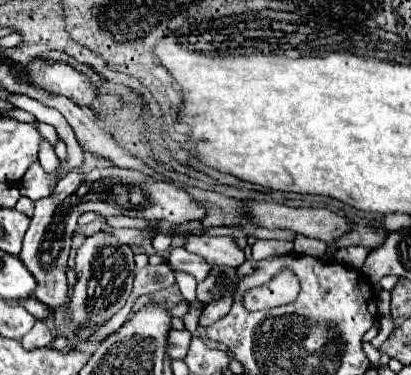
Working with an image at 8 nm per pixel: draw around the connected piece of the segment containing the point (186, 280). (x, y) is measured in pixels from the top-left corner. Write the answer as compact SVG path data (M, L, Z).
M175 271L176 283L186 301L188 303L194 302L197 299L196 287L197 281L189 274Z

